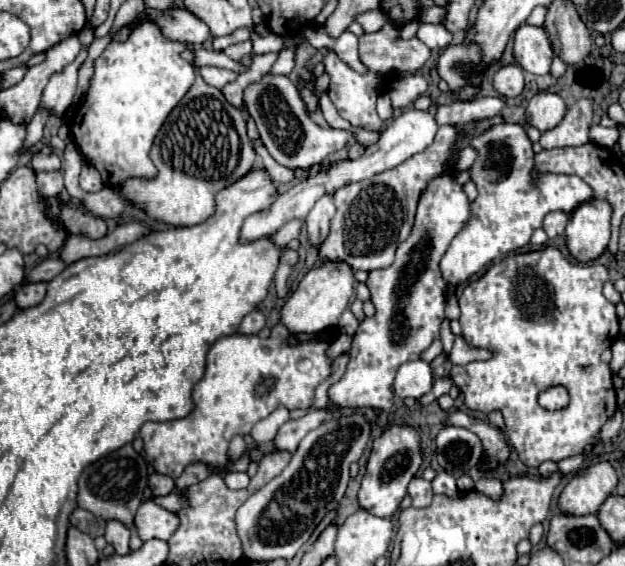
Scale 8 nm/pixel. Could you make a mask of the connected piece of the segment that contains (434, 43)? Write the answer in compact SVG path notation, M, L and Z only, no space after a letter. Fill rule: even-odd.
M421 22L416 36L431 49L443 49L452 41L452 33L442 25Z

